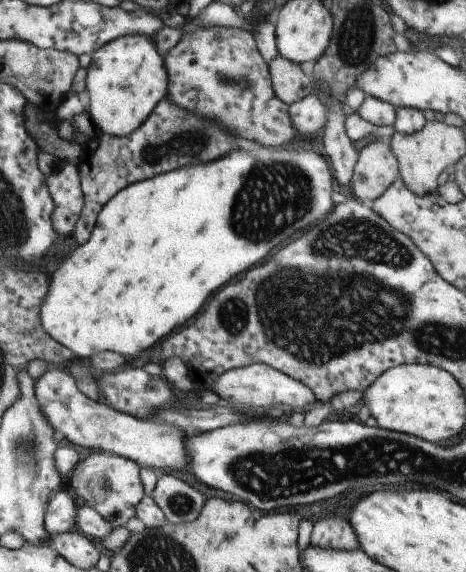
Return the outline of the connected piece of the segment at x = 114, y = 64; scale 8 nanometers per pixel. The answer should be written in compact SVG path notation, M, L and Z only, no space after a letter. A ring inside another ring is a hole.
M137 33L123 35L106 42L89 55L84 97L87 112L96 130L103 131L112 137L126 137L141 126L155 105L166 98L166 94L167 76L165 76L164 62L151 37Z

